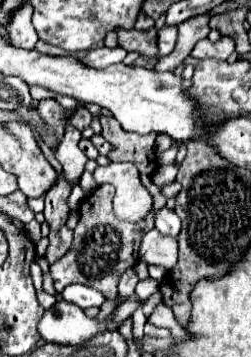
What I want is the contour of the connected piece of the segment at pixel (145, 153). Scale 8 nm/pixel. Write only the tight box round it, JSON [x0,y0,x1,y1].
[101,117,167,209]

